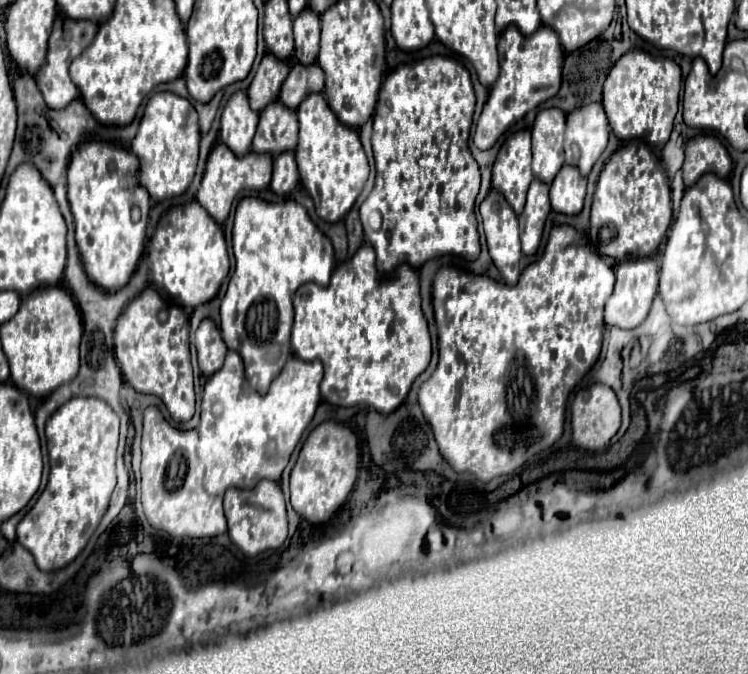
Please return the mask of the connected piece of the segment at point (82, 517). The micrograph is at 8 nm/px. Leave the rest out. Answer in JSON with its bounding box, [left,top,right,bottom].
[16,397,120,571]

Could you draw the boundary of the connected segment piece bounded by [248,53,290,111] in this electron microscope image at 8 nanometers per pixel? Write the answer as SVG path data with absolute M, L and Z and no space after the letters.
M266 53L264 59L260 61L260 67L248 87L248 99L250 99L250 107L254 111L262 111L268 103L276 101L278 93L280 93L280 85L286 79L290 67L276 59L276 55Z

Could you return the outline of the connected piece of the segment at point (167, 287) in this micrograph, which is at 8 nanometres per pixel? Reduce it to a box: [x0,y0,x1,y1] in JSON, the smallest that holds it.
[148,201,230,309]

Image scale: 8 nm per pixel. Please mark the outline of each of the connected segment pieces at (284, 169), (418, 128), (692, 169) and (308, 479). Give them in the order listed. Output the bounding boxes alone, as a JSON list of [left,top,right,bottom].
[[272,151,298,195],[360,55,480,271],[684,135,732,187],[290,421,358,523]]

